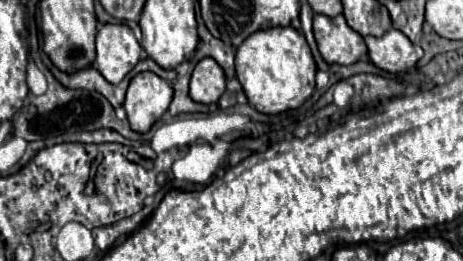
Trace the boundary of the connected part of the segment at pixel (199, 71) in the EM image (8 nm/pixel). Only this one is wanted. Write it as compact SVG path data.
M211 57L201 59L191 75L189 97L197 103L211 105L211 103L217 103L217 99L223 95L223 91L225 91L223 69Z

